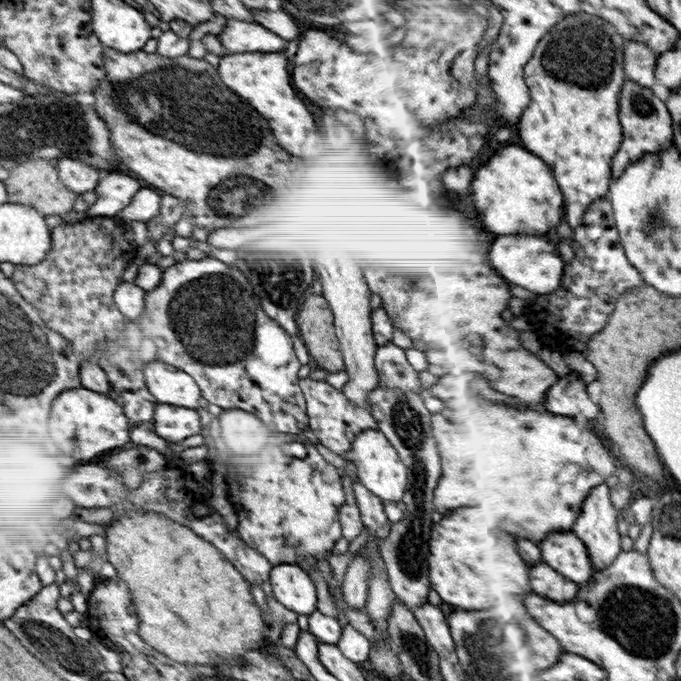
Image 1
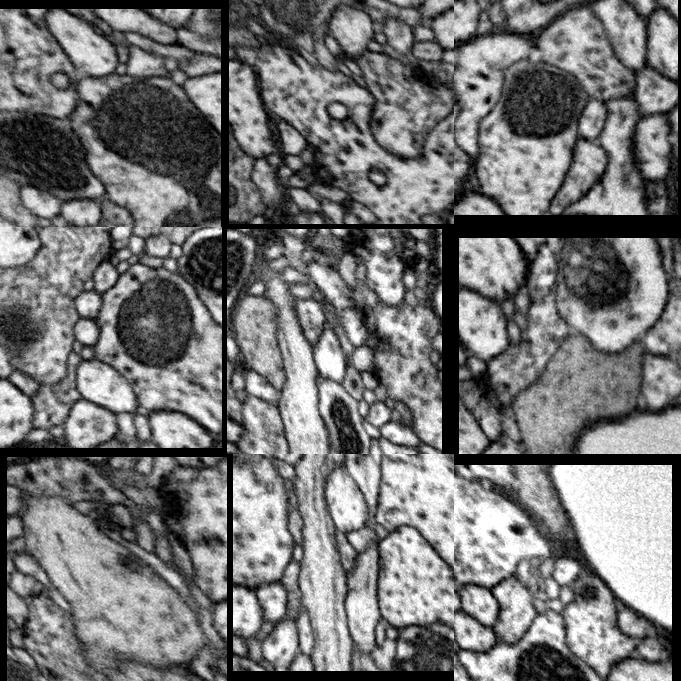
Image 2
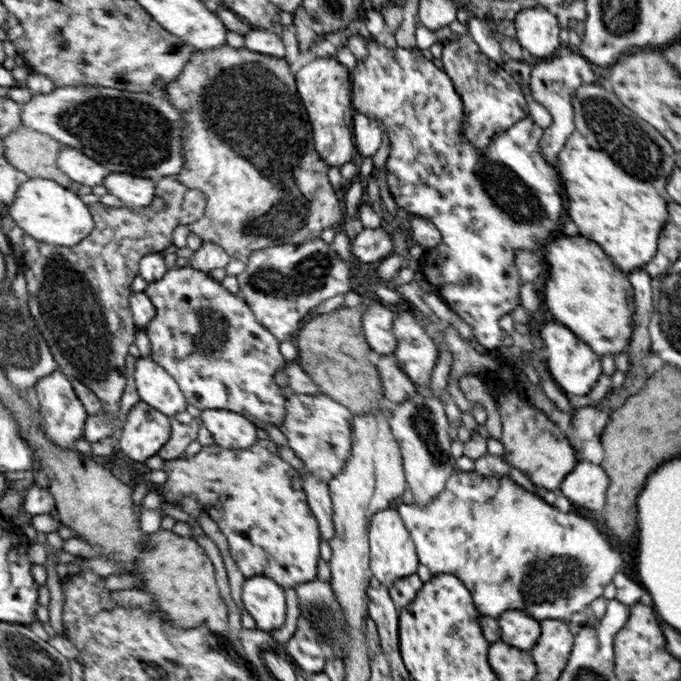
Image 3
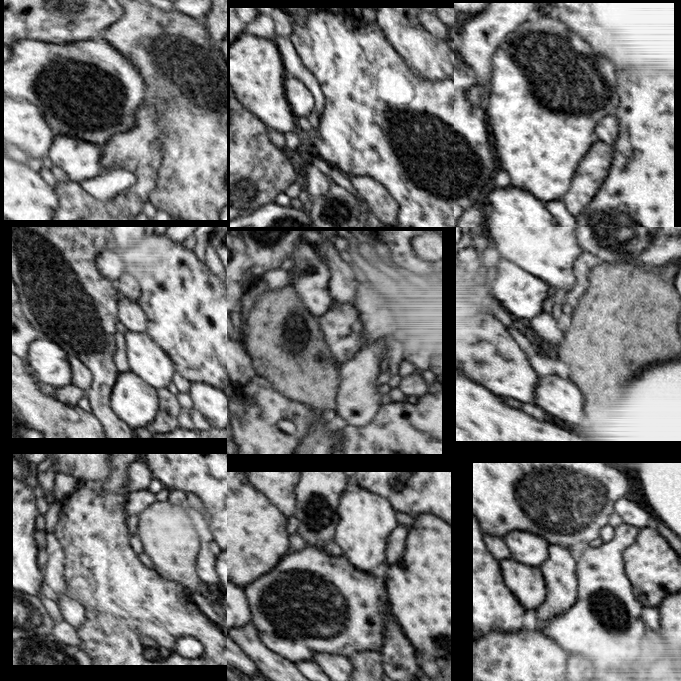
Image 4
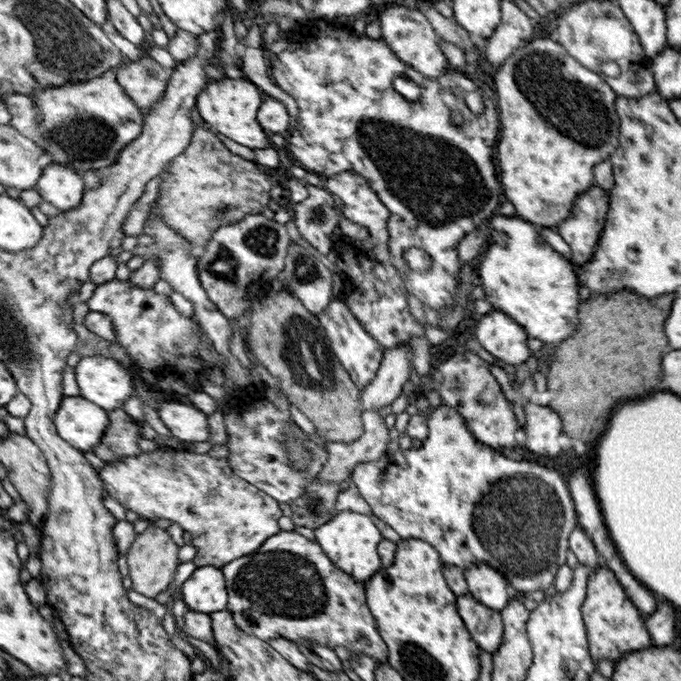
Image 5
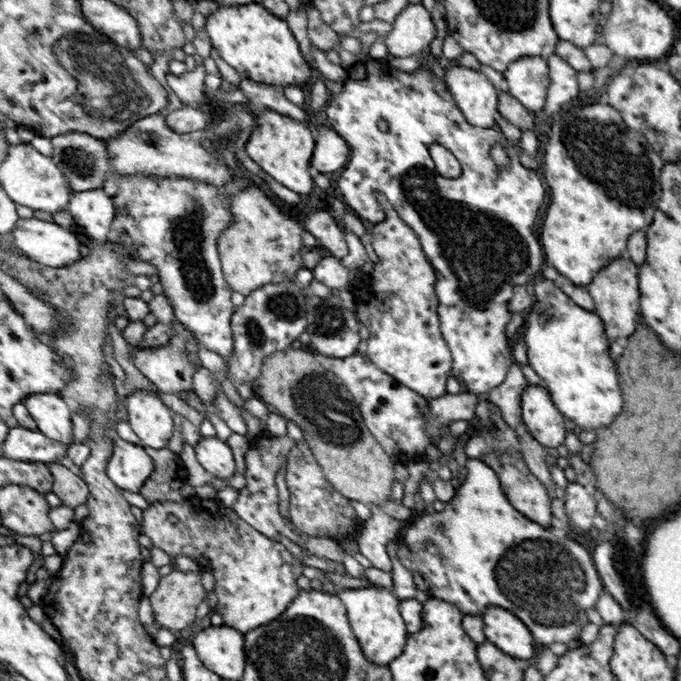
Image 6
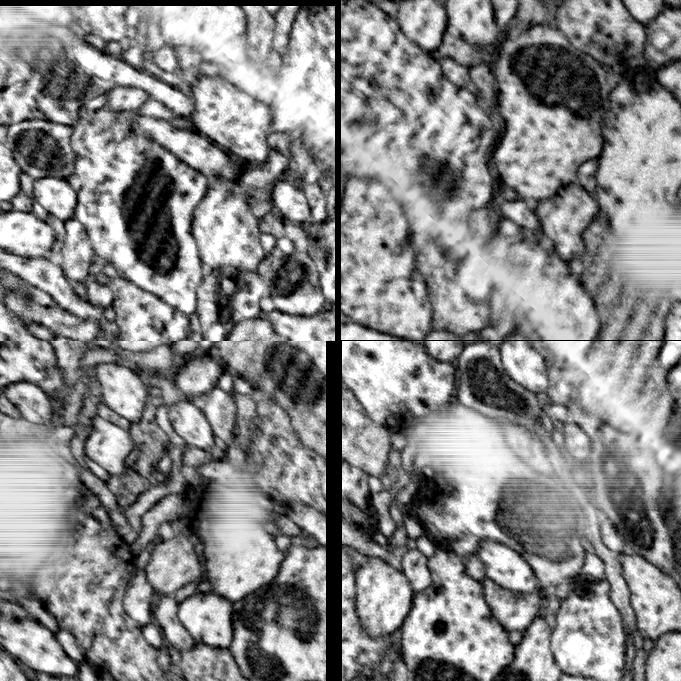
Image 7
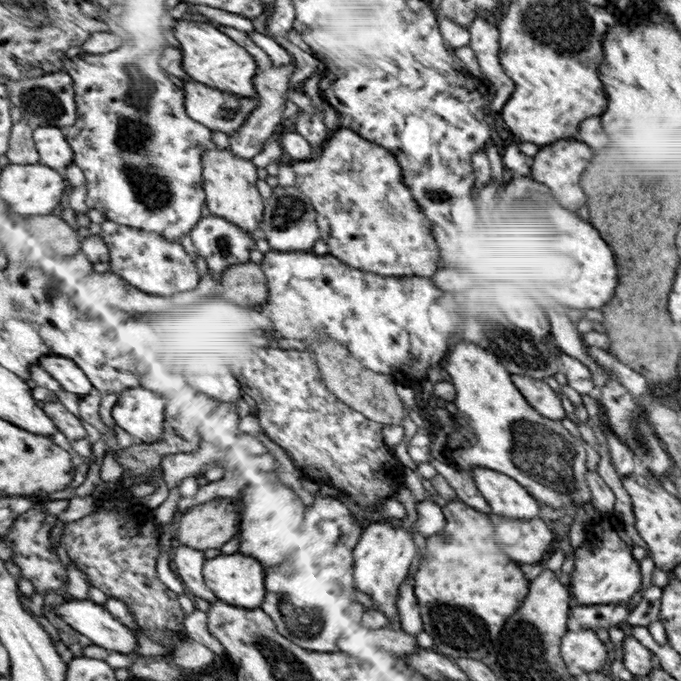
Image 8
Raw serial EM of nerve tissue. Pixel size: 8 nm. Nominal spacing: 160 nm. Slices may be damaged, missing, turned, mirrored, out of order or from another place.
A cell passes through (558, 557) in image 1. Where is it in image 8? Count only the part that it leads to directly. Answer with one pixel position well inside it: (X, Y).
(505, 497)

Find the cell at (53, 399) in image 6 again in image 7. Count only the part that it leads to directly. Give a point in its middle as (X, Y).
(36, 405)

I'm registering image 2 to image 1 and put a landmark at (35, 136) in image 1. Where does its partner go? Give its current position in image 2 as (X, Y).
(4, 159)

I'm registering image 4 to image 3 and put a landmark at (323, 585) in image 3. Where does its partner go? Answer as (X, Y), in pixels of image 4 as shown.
(291, 572)

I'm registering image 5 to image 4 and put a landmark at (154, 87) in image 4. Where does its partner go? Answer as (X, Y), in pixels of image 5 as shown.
(137, 129)

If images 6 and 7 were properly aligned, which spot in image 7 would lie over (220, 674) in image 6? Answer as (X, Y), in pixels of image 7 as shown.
(206, 641)

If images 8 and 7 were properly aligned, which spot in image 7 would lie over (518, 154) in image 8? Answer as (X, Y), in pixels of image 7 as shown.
(517, 203)

